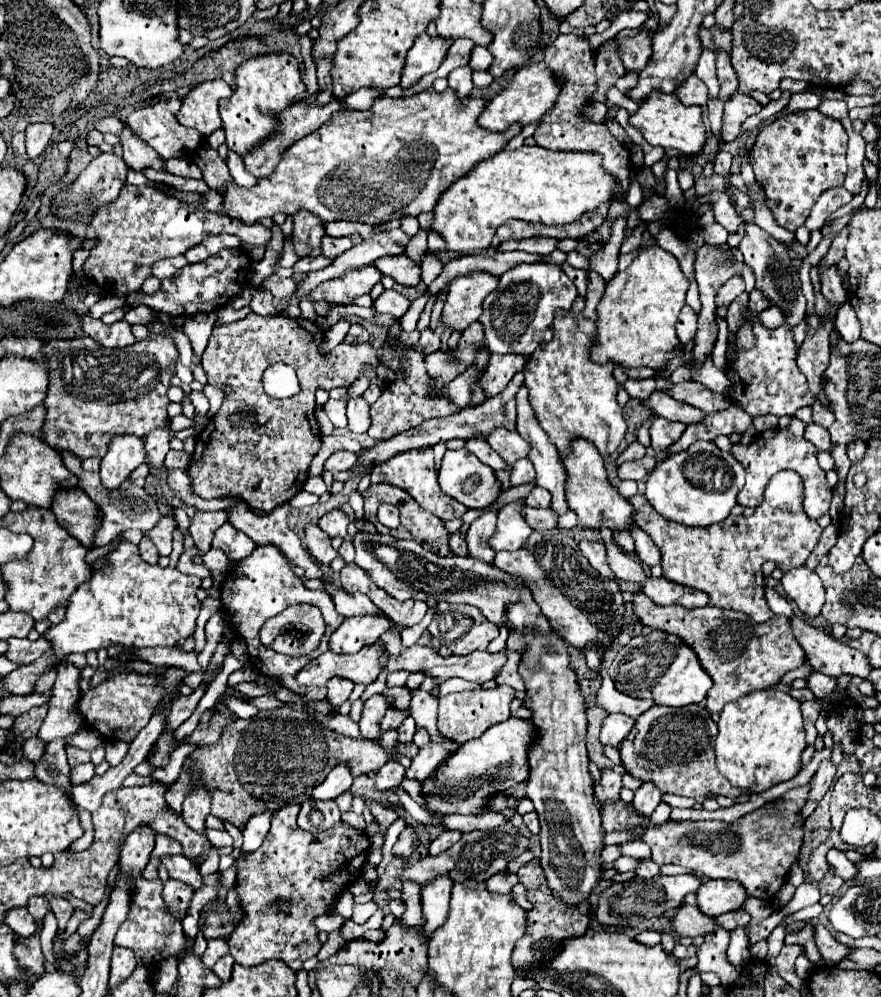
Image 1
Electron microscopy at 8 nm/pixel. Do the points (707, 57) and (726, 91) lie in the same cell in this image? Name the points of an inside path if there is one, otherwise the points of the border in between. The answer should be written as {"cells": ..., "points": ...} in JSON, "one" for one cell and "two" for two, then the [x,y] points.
{"cells":"two","points":[[714,50],[716,56],[716,73],[717,78],[719,79],[720,86],[718,99]]}

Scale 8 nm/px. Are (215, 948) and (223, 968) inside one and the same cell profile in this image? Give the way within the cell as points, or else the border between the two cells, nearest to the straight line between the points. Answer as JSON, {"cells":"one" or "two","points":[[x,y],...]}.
{"cells":"two","points":[[213,969],[213,966],[217,963],[217,960],[219,960],[219,958],[222,958],[225,954],[229,953]]}

